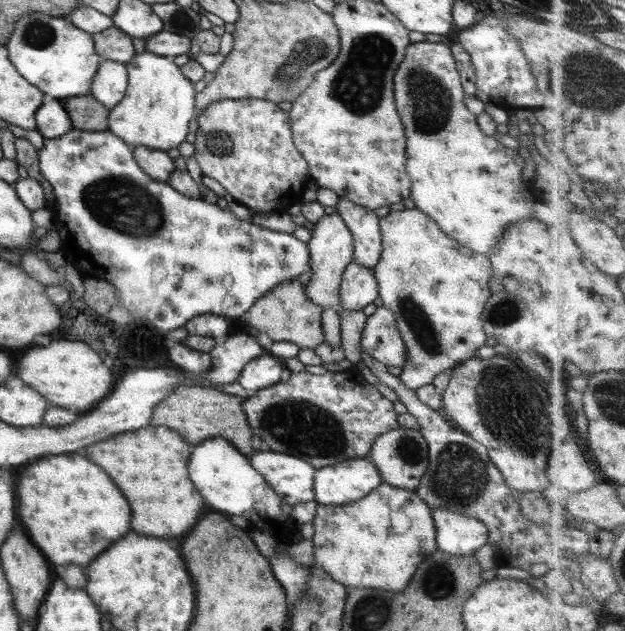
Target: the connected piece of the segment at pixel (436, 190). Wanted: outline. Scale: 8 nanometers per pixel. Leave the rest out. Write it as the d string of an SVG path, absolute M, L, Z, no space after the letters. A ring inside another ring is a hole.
M409 43L403 59L394 69L392 90L395 110L404 128L404 170L410 181L410 199L414 208L430 217L443 233L458 241L460 246L488 257L490 247L498 240L507 224L531 218L543 220L553 217L550 208L544 208L536 196L531 205L524 200L529 190L526 155L503 147L495 138L485 137L477 126L475 115L465 108L464 91L449 43Z

